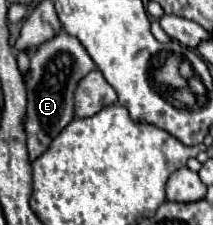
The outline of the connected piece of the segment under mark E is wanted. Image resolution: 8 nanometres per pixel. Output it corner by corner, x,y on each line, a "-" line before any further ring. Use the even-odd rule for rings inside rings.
61,31
51,41
43,43
31,55
31,75
27,79
27,119
25,119
25,133
27,133
27,149
29,159
33,161
47,149
47,145
59,135
59,131
73,121
73,93
77,83
95,69
93,59
79,43
77,37
67,35

